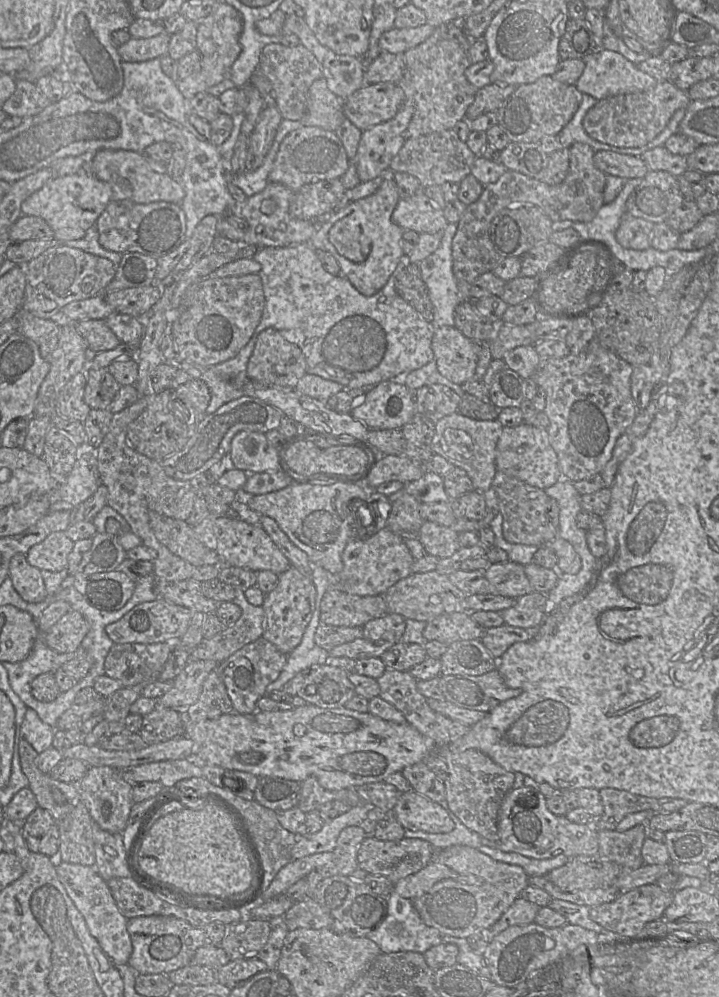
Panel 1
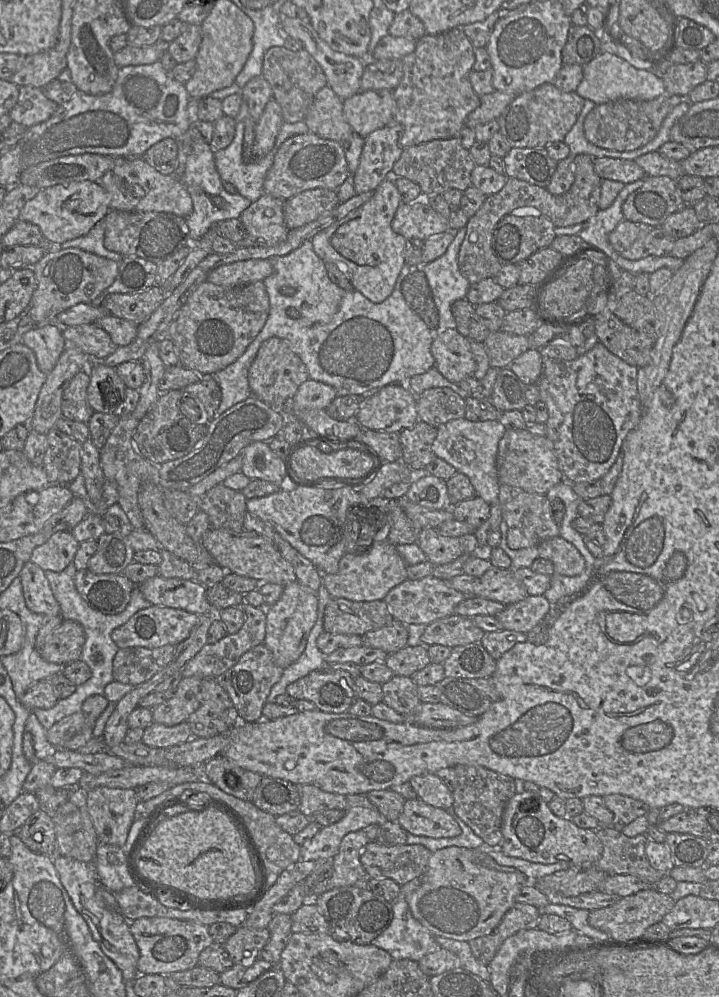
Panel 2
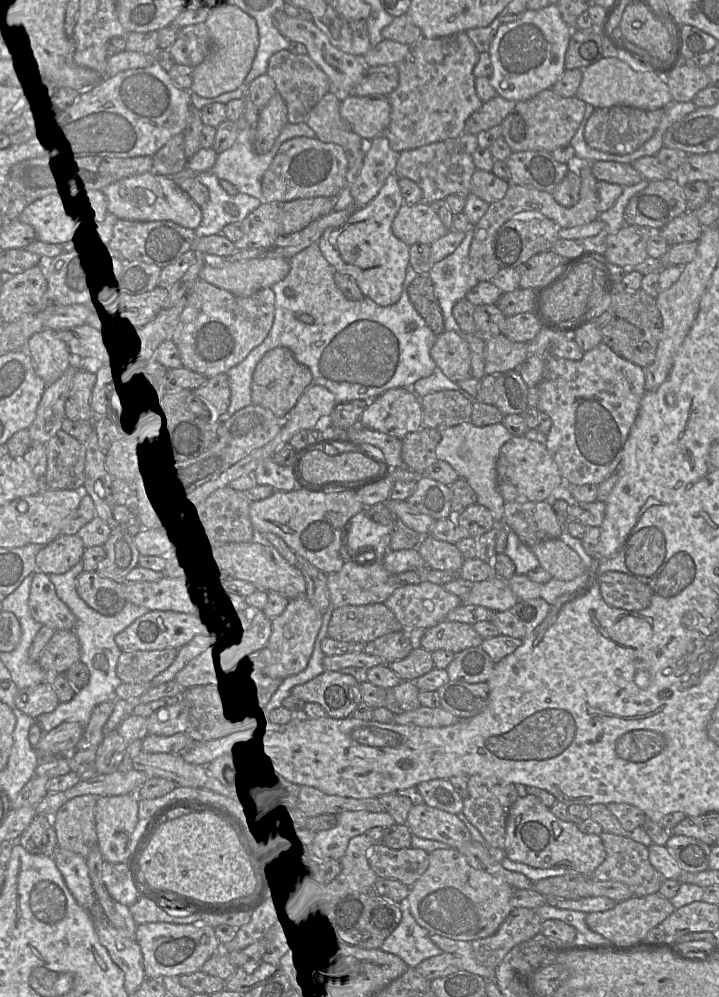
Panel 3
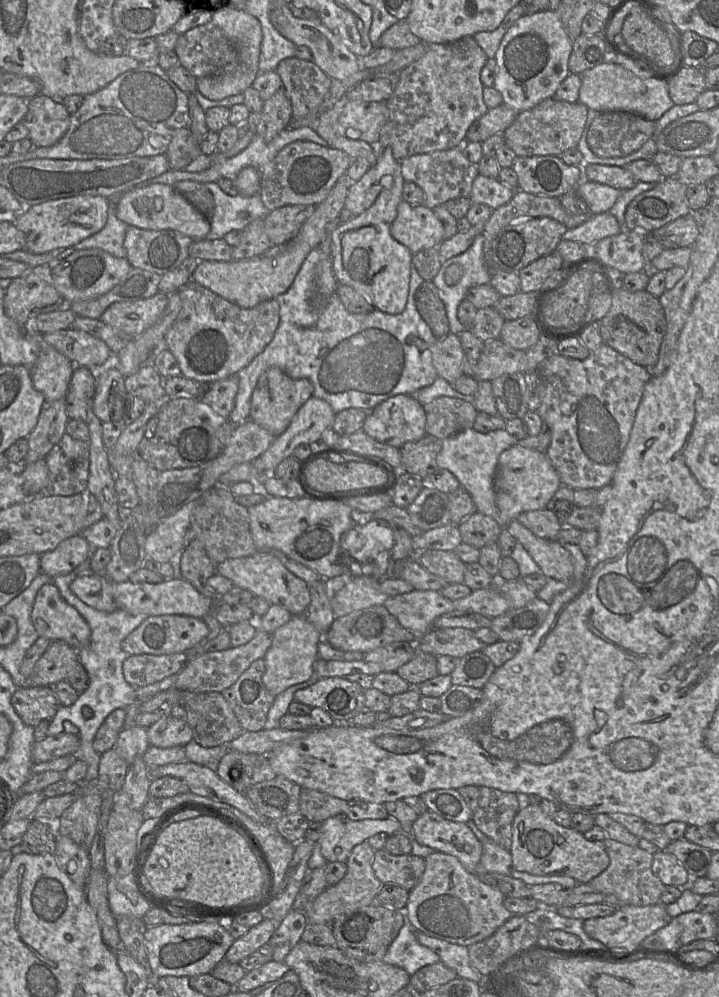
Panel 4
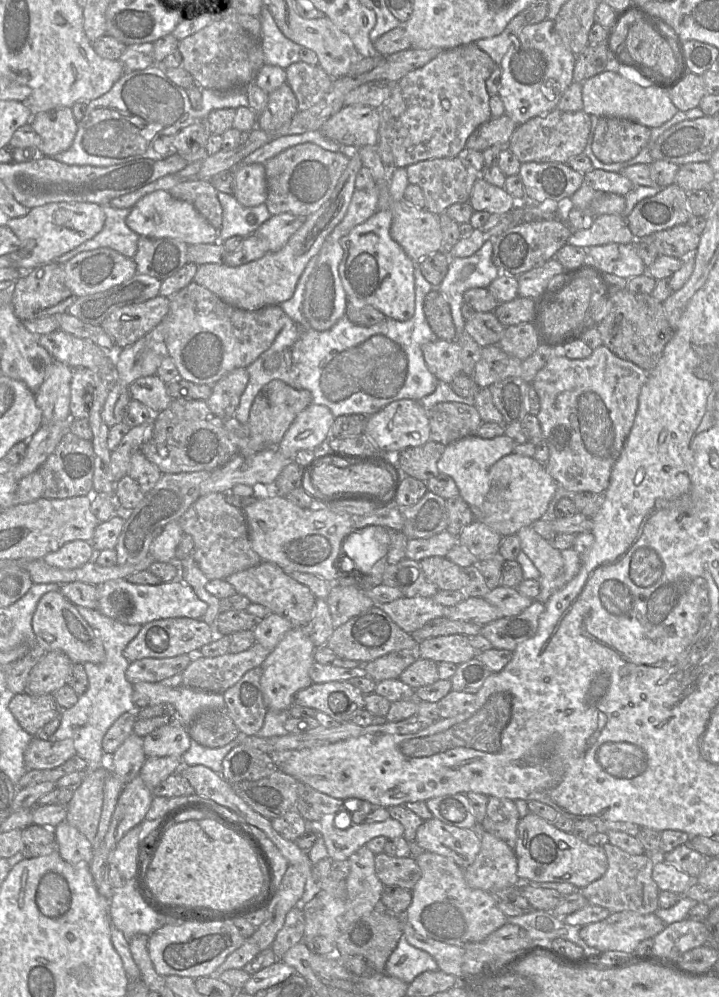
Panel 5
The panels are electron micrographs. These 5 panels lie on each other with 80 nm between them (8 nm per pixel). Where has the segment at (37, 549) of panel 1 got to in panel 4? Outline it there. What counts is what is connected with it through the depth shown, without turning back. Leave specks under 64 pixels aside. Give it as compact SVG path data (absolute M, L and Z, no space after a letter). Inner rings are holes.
M79 534L61 541L51 551L40 555L40 573L51 578L70 574L89 556L89 544Z

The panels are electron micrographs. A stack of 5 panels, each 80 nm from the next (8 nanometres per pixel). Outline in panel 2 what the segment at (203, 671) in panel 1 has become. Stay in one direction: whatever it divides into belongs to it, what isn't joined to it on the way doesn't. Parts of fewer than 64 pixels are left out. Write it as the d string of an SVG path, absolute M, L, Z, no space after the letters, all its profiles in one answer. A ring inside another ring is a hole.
M199 677L182 678L174 696L153 708L153 722L165 726L175 726L187 721L200 706L202 680Z

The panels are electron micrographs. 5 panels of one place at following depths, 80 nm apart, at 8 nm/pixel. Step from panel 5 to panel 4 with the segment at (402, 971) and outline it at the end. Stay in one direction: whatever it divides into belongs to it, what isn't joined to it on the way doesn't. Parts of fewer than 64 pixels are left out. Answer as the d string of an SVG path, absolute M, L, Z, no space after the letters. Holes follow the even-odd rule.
M405 907L404 924L403 924L402 928L400 929L397 937L389 945L387 952L386 952L385 956L383 957L383 962L386 964L389 964L389 965L400 967L400 968L404 969L410 976L412 976L420 968L422 968L426 965L429 965L429 964L437 963L439 961L440 961L439 956L432 949L420 944L417 941L416 931L406 916L406 907Z

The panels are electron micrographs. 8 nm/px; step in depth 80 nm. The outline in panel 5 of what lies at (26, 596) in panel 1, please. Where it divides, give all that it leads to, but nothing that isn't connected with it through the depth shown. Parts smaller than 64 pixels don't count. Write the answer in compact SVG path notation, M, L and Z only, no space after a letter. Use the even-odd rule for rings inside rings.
M59 590L47 592L41 597L32 618L32 628L36 636L36 644L39 644L46 652L63 652L73 664L86 662L97 664L105 659L105 650L100 637L81 616L76 606Z

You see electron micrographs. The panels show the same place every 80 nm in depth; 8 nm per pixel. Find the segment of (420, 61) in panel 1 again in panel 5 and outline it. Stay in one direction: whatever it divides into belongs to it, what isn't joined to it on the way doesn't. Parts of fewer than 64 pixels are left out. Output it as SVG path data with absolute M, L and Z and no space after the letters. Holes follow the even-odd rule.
M475 43L442 51L424 66L413 70L394 83L392 94L380 109L379 140L376 145L382 163L390 168L432 159L455 158L466 148L470 135L491 119L490 94L486 81L496 67L490 55Z

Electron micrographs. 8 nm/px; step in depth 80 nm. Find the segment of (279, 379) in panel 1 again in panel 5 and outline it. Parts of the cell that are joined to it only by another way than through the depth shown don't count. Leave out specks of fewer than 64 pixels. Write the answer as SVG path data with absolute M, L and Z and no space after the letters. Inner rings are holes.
M273 379L256 395L250 408L248 430L250 436L260 436L268 447L276 447L297 415L313 403L309 390L298 390L284 381Z

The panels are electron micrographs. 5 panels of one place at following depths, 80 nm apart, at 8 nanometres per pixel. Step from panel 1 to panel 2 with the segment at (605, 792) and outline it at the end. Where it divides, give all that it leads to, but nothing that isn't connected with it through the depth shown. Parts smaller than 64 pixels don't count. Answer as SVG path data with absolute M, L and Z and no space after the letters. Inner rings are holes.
M621 794L606 795L603 801L614 815L611 827L617 831L621 831L633 820L651 811L650 806L643 801Z

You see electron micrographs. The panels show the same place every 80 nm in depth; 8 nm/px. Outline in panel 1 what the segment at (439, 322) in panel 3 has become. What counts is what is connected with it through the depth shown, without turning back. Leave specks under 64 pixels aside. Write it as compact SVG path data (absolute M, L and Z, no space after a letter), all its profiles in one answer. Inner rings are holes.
M420 267L418 269L401 269L390 280L394 280L396 292L412 306L428 323L434 318L433 304L428 295L428 288L423 281Z

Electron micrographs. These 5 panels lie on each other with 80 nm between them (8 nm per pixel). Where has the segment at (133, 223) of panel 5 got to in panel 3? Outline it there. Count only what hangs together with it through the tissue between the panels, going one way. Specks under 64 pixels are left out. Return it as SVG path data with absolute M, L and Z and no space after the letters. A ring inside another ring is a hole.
M154 171L123 178L103 188L108 201L109 213L113 213L117 219L133 221L172 221L182 227L196 229L202 220L202 211L194 200L183 191L173 180L165 175L159 175Z

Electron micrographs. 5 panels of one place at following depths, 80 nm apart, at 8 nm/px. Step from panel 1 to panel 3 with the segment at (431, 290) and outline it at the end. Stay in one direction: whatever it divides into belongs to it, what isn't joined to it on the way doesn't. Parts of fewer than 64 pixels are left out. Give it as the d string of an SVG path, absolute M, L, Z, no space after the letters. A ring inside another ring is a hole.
M472 227L469 232L465 232L459 247L443 260L434 263L428 273L443 312L445 331L461 332L453 316L453 307L479 283L469 263L471 241Z

